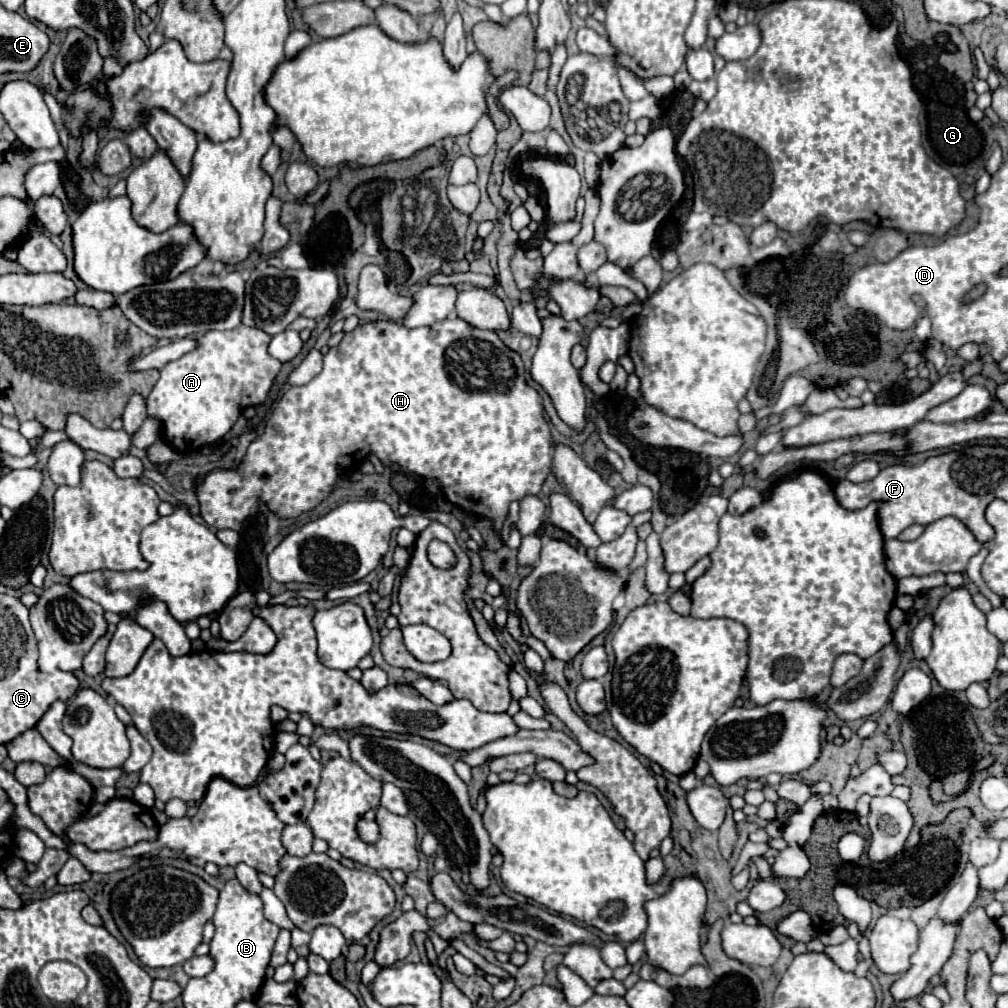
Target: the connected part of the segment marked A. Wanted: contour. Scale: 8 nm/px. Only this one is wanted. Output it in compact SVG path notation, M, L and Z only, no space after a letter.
M237 326L227 332L211 330L199 338L199 348L183 354L179 360L169 362L161 368L159 382L155 384L153 392L147 398L147 414L161 420L165 440L173 444L175 450L187 452L187 450L219 440L231 430L231 426L235 424L243 408L265 402L267 392L281 368L281 362L267 354L269 342L271 342L271 336L259 328Z

